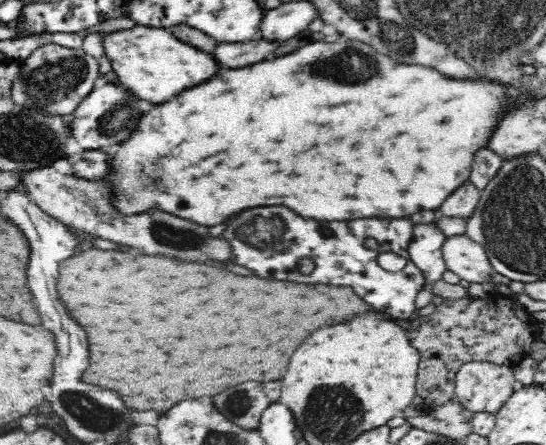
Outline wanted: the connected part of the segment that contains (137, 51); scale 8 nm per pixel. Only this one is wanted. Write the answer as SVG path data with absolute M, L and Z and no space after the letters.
M133 25L103 36L104 53L113 63L112 71L117 73L119 81L137 97L155 105L165 103L171 97L177 97L181 91L215 77L219 71L219 65L211 53L197 51L197 47L175 39L165 29Z

